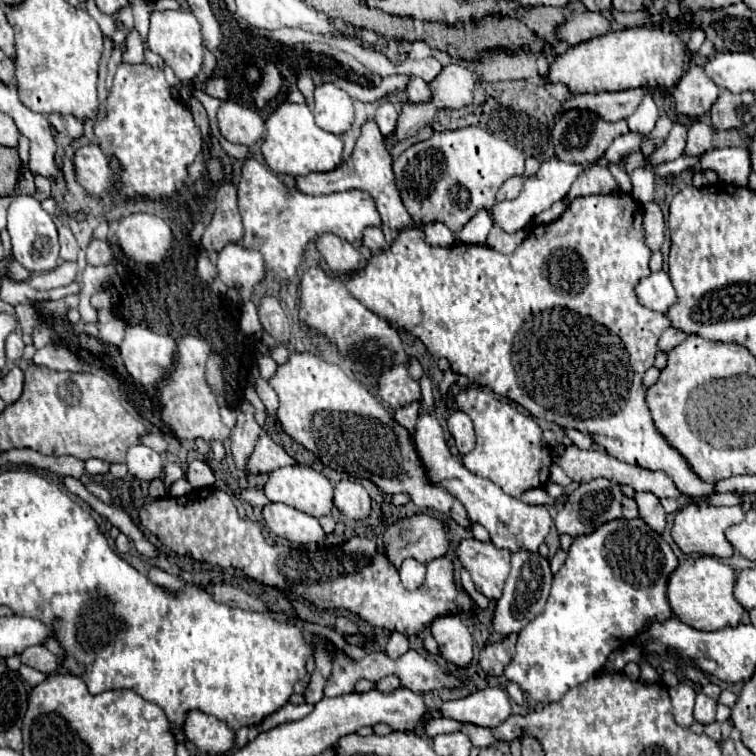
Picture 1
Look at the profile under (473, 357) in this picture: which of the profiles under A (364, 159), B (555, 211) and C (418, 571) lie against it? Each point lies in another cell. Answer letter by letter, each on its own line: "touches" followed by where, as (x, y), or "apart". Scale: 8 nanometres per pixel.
A: touches (408, 226)
B: touches (553, 220)
C: apart

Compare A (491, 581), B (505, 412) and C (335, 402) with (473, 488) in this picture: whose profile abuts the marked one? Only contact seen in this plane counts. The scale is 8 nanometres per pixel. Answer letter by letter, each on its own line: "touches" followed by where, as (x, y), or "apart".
A: touches (500, 548)
B: touches (487, 478)
C: touches (435, 484)

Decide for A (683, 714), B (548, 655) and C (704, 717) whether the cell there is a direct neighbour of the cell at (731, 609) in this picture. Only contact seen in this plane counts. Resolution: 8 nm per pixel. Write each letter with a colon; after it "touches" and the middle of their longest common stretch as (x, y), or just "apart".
A: apart
B: touches (667, 588)
C: apart

